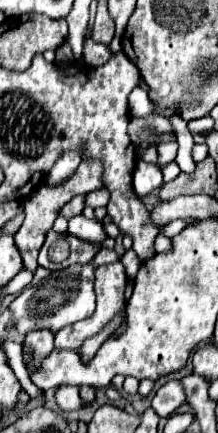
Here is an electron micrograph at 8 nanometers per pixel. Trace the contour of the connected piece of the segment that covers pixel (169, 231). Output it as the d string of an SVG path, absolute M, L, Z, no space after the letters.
M189 218L189 219L177 219L164 226L159 226L159 233L167 237L172 238L173 236L180 233L185 227L191 225L192 223L197 223L199 220Z

